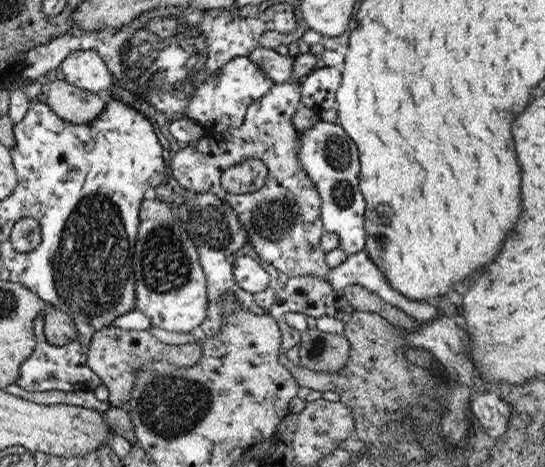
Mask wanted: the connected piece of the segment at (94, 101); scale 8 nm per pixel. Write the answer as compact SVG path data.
M60 76L49 84L43 83L42 87L45 88L44 96L50 110L75 125L95 120L106 106L103 95L77 88Z

